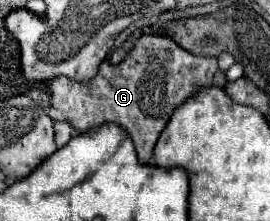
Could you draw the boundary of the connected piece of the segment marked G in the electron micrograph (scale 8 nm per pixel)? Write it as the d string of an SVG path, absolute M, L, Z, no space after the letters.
M141 35L119 65L101 65L91 81L75 83L65 77L53 79L49 83L49 117L69 121L79 133L103 123L117 123L131 135L139 159L149 163L173 109L199 87L211 85L215 71L215 57L195 57L167 35Z

